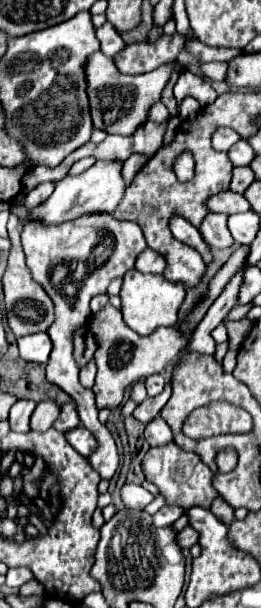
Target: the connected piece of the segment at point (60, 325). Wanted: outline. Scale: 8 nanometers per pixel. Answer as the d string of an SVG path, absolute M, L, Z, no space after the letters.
M112 215L74 219L74 223L62 223L62 227L38 227L38 223L30 223L30 227L24 227L22 231L22 247L32 279L42 285L54 303L54 323L46 331L54 345L46 365L46 377L74 399L80 423L98 441L98 447L86 459L102 479L112 479L120 465L116 443L106 425L98 421L98 407L92 389L84 389L78 383L78 367L72 357L72 333L74 327L86 325L90 321L90 299L98 293L106 293L112 279L124 277L124 273L134 267L138 255L146 249L142 229L138 223L120 221Z

